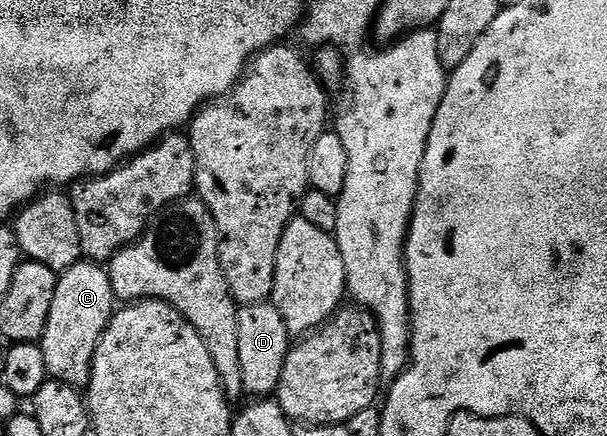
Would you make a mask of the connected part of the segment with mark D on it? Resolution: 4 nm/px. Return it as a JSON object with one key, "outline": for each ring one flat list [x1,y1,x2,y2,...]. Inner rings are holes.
{"outline":[[270,301,245,303,238,310,238,358,242,364,242,385,252,397,272,397,282,381,282,365,290,350,290,336,282,313]]}

